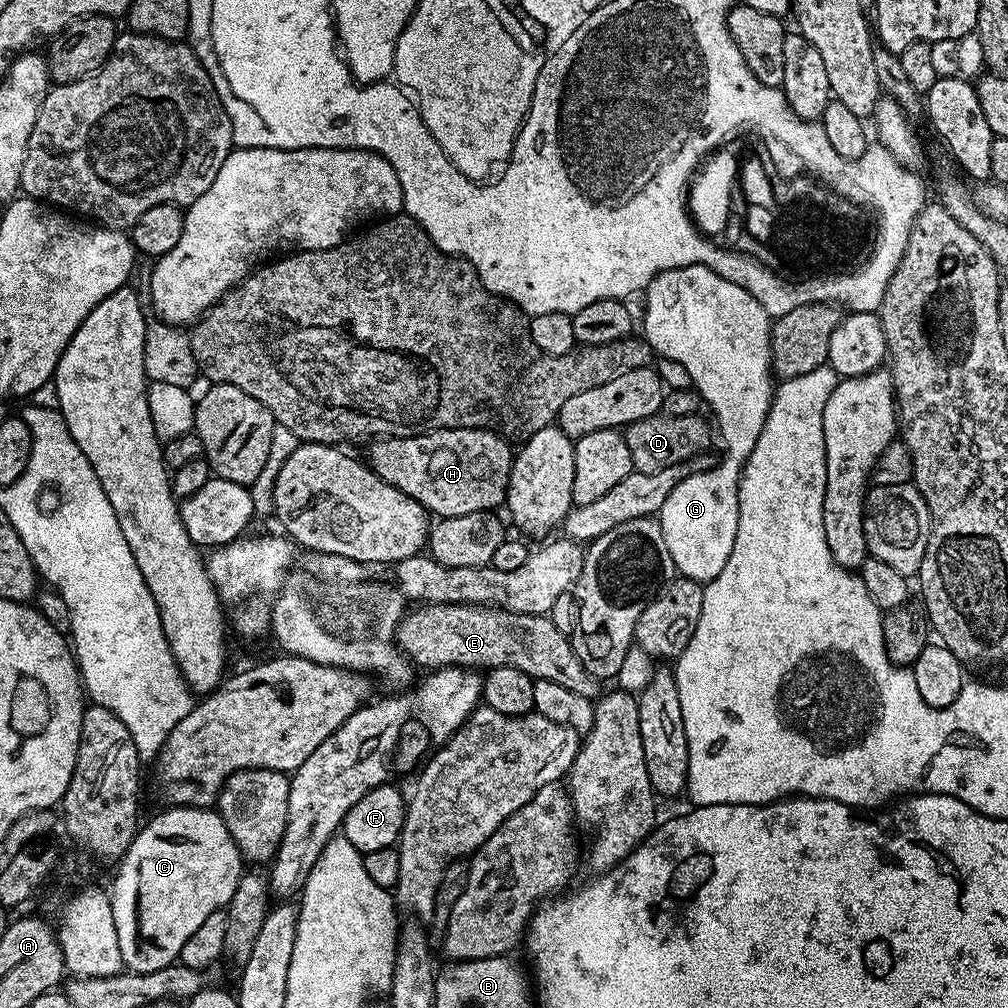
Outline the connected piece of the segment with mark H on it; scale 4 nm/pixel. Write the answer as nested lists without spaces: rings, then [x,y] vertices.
[[[443,428],[437,432],[424,432],[420,436],[390,436],[387,438],[376,438],[371,441],[368,448],[367,463],[372,471],[377,472],[382,479],[390,486],[402,490],[410,498],[419,502],[427,512],[433,517],[443,518],[445,516],[461,516],[462,514],[474,514],[475,512],[490,512],[500,507],[508,498],[508,483],[510,482],[510,470],[514,459],[514,448],[504,437],[499,436],[497,432],[492,432],[488,428]]]

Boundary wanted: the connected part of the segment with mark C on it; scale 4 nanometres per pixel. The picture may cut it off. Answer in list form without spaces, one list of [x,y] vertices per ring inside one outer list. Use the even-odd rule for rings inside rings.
[[[168,806],[163,810],[165,812],[158,813],[145,828],[143,825],[137,831],[132,844],[128,848],[128,852],[125,856],[121,856],[118,861],[120,869],[117,870],[116,877],[112,880],[112,890],[110,889],[115,929],[118,932],[119,949],[122,952],[124,968],[128,972],[157,972],[163,968],[169,968],[171,964],[177,963],[180,959],[182,946],[186,946],[190,934],[194,934],[194,930],[198,930],[198,926],[202,926],[202,922],[206,922],[206,918],[210,918],[210,914],[228,907],[228,903],[233,897],[234,890],[237,889],[242,875],[242,868],[240,868],[242,857],[240,851],[230,834],[230,830],[226,830],[226,822],[220,817],[219,811],[212,808],[186,808],[183,806]]]

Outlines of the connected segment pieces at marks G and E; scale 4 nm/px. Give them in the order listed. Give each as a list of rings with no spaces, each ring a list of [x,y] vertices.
[[[701,264],[682,266],[666,270],[649,282],[644,299],[644,332],[643,339],[648,341],[657,357],[674,359],[679,365],[686,366],[692,379],[691,387],[700,393],[700,399],[716,415],[714,428],[718,440],[724,443],[725,456],[717,459],[712,467],[704,472],[693,472],[674,490],[670,498],[662,502],[658,513],[662,538],[666,538],[666,547],[679,575],[707,582],[722,574],[730,550],[734,550],[734,538],[738,538],[738,494],[740,493],[740,475],[744,473],[744,463],[762,434],[762,426],[768,417],[774,391],[774,373],[772,371],[772,351],[770,334],[772,320],[766,314],[762,302],[754,294],[746,294],[742,286],[726,282],[722,274],[714,274]]]
[[[424,604],[414,612],[409,611],[401,620],[399,626],[396,627],[395,643],[398,645],[401,652],[412,661],[413,665],[424,667],[424,670],[435,670],[438,668],[447,668],[455,666],[458,668],[470,668],[473,670],[487,670],[497,668],[498,666],[514,666],[518,670],[522,670],[528,676],[531,676],[533,681],[545,680],[546,682],[558,682],[558,686],[566,686],[566,690],[570,690],[574,694],[578,694],[582,698],[595,701],[601,695],[602,684],[596,677],[590,674],[590,670],[586,670],[586,666],[582,666],[582,658],[578,658],[578,654],[574,650],[571,639],[566,634],[562,634],[554,622],[548,616],[531,616],[530,614],[518,614],[511,612],[505,608],[493,608],[486,604]]]

